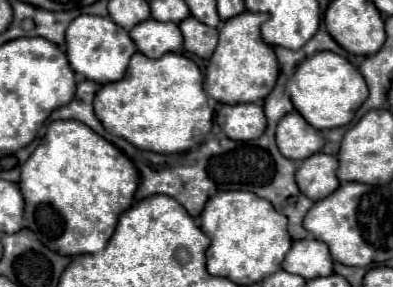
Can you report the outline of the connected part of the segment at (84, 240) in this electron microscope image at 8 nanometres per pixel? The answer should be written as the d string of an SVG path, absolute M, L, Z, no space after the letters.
M51 122L29 160L21 166L25 224L57 254L99 252L111 238L117 218L133 204L139 172L111 142L87 130L83 122Z

